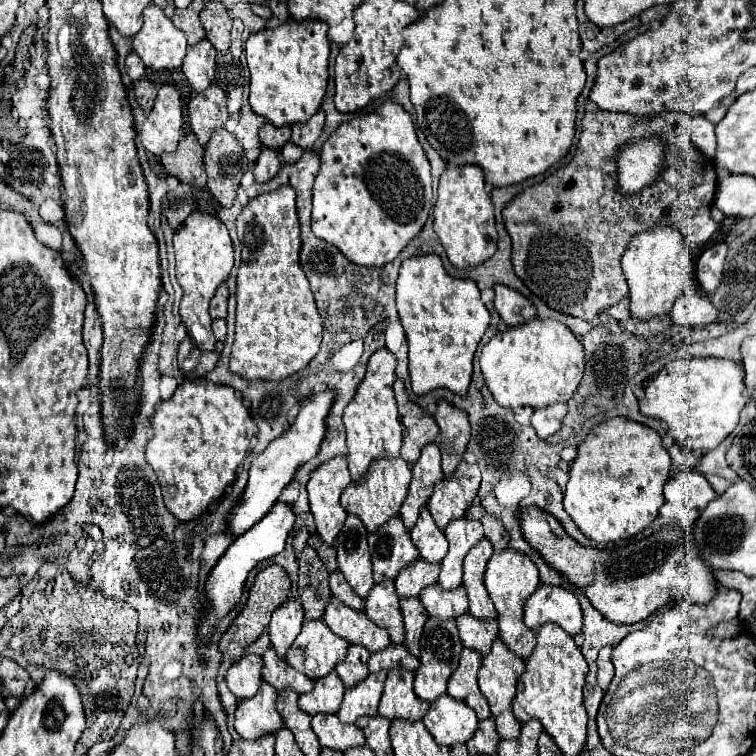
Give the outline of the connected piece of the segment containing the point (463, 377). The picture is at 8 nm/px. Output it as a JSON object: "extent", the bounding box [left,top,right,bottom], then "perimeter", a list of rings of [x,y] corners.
{"extent":[397,254,491,396],"perimeter":[[[419,254],[407,258],[403,260],[397,278],[397,310],[401,324],[405,328],[405,338],[409,342],[409,374],[411,374],[413,392],[421,396],[435,388],[449,388],[455,394],[465,394],[471,382],[475,350],[491,320],[489,310],[479,298],[477,282],[469,278],[461,280],[449,276],[437,254]]]}

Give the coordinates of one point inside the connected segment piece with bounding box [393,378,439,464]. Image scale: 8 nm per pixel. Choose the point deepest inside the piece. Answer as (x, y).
(419, 428)

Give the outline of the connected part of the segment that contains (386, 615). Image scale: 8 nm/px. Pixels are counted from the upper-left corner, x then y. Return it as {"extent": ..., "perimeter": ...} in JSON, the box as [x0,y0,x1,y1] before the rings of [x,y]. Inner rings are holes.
{"extent":[365,580,403,644],"perimeter":[[[383,580],[369,590],[369,596],[365,598],[365,614],[371,622],[389,632],[393,644],[403,642],[403,616],[393,580]]]}

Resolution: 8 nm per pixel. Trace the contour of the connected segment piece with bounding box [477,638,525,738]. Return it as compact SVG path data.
M499 638L493 642L491 646L491 652L487 656L483 656L483 662L479 666L479 672L477 672L477 678L479 678L479 688L481 692L485 694L489 706L491 706L491 714L495 716L495 722L497 722L497 732L501 738L517 738L519 736L519 728L521 728L521 722L513 716L513 710L511 710L511 700L517 692L517 678L521 676L525 664L523 664L523 658L513 654Z

